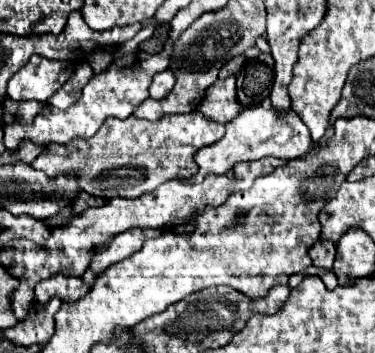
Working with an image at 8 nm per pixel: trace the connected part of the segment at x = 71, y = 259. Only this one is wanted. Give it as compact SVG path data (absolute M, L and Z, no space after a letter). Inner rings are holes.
M228 171L226 175L210 175L200 185L192 183L180 183L180 181L168 181L154 189L152 193L144 193L136 199L124 199L114 197L102 207L90 207L78 217L74 217L70 223L60 225L52 231L50 239L44 243L44 247L36 247L48 253L48 269L66 269L74 277L80 277L84 269L88 269L90 259L96 249L104 249L110 243L110 237L132 229L132 227L172 227L182 225L192 219L194 213L204 209L204 205L222 205L228 195L230 187L236 183L234 171Z

